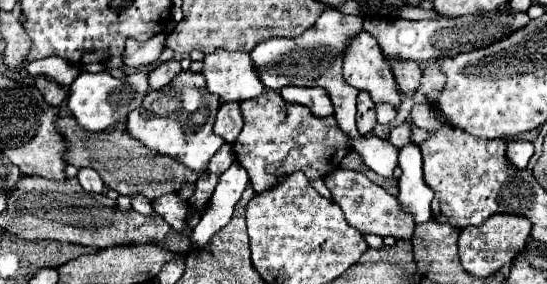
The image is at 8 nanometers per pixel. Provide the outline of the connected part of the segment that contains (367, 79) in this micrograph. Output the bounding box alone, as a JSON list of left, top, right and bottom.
[343,30,401,108]

